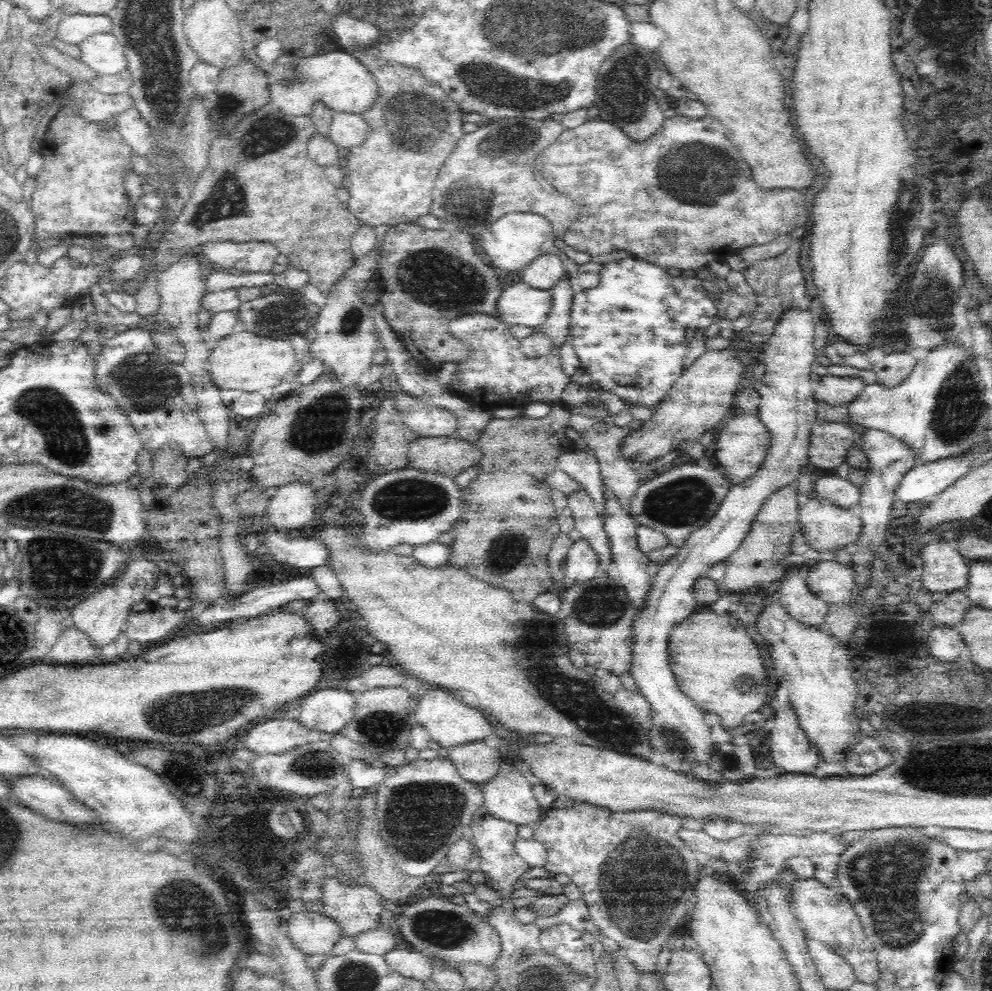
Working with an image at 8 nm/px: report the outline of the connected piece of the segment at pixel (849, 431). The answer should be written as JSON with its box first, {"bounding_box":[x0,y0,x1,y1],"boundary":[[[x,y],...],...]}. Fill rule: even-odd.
{"bounding_box":[807,422,866,470],"boundary":[[[823,422],[812,425],[807,460],[812,466],[830,470],[844,461],[850,467],[866,470],[866,455],[857,442],[859,429],[852,424]]]}

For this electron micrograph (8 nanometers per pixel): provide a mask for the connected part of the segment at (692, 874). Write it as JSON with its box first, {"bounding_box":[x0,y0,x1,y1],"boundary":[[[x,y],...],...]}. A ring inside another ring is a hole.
{"bounding_box":[531,802,701,973],"boundary":[[[577,802],[570,808],[550,808],[542,820],[531,826],[532,839],[544,845],[547,852],[543,866],[554,874],[567,874],[571,882],[584,894],[588,911],[600,933],[616,941],[638,967],[640,973],[654,973],[662,948],[673,938],[686,916],[686,904],[694,896],[700,874],[701,860],[678,837],[681,818],[670,812],[638,810],[638,812],[612,812],[607,808]]]}

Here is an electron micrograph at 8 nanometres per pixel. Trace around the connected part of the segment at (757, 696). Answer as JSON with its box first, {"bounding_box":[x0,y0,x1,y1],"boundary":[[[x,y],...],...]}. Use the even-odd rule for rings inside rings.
{"bounding_box":[668,608,770,728],"boundary":[[[706,608],[688,615],[668,637],[671,671],[680,684],[679,689],[698,708],[718,714],[723,728],[744,724],[747,714],[760,710],[766,700],[770,701],[766,698],[769,692],[766,684],[770,678],[766,676],[759,645],[750,640],[742,622],[734,616],[723,617]]]}

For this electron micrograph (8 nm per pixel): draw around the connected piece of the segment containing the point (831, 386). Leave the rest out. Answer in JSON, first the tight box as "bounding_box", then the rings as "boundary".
{"bounding_box":[814,374,865,406],"boundary":[[[828,374],[815,383],[814,396],[817,404],[842,406],[851,403],[865,386],[860,377],[836,377]]]}

